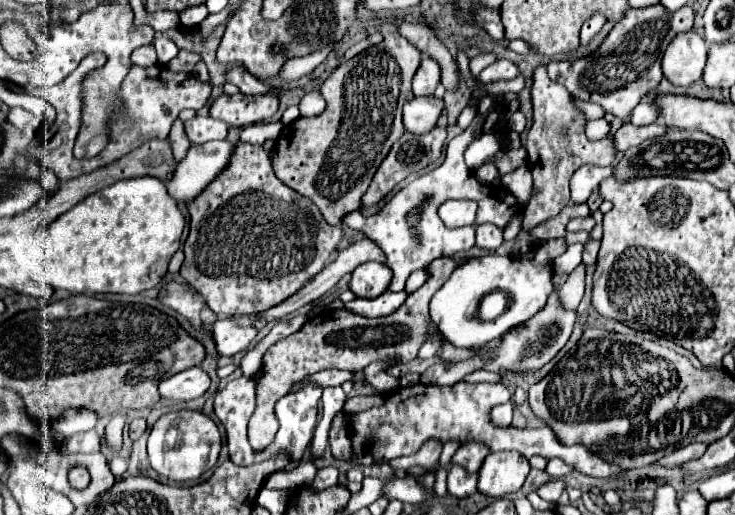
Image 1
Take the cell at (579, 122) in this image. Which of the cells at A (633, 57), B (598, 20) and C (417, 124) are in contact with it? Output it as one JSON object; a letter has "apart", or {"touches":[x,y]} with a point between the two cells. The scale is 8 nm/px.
{"A":{"touches":[558,82]},"B":"apart","C":"apart"}

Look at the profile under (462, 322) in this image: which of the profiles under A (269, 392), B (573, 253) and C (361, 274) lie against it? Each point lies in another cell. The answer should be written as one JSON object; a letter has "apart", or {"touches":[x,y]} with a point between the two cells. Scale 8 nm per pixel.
{"A":{"touches":[440,287]},"B":{"touches":[556,258]},"C":"apart"}

